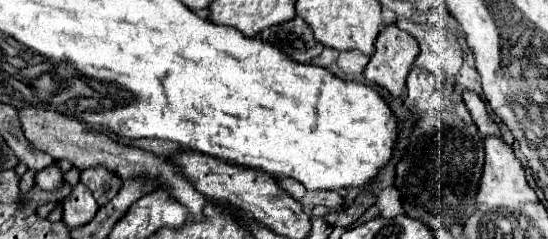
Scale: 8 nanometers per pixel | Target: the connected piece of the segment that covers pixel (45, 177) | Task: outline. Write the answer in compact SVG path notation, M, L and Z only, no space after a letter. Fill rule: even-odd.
M55 161L48 168L37 172L34 178L34 183L39 187L52 188L53 190L60 188L63 181L63 174Z

